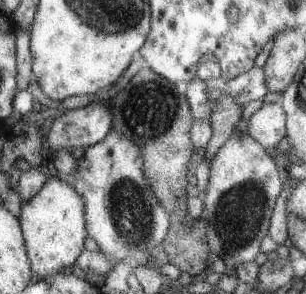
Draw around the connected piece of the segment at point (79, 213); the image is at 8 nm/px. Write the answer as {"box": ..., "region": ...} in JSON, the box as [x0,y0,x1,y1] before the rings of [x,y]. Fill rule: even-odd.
{"box":[20,174,90,278],"region":[[[60,174],[51,177],[48,185],[38,195],[22,204],[20,218],[35,273],[47,278],[62,273],[66,267],[78,264],[80,255],[86,251],[86,243],[90,237],[87,203],[71,184],[60,179]]]}

